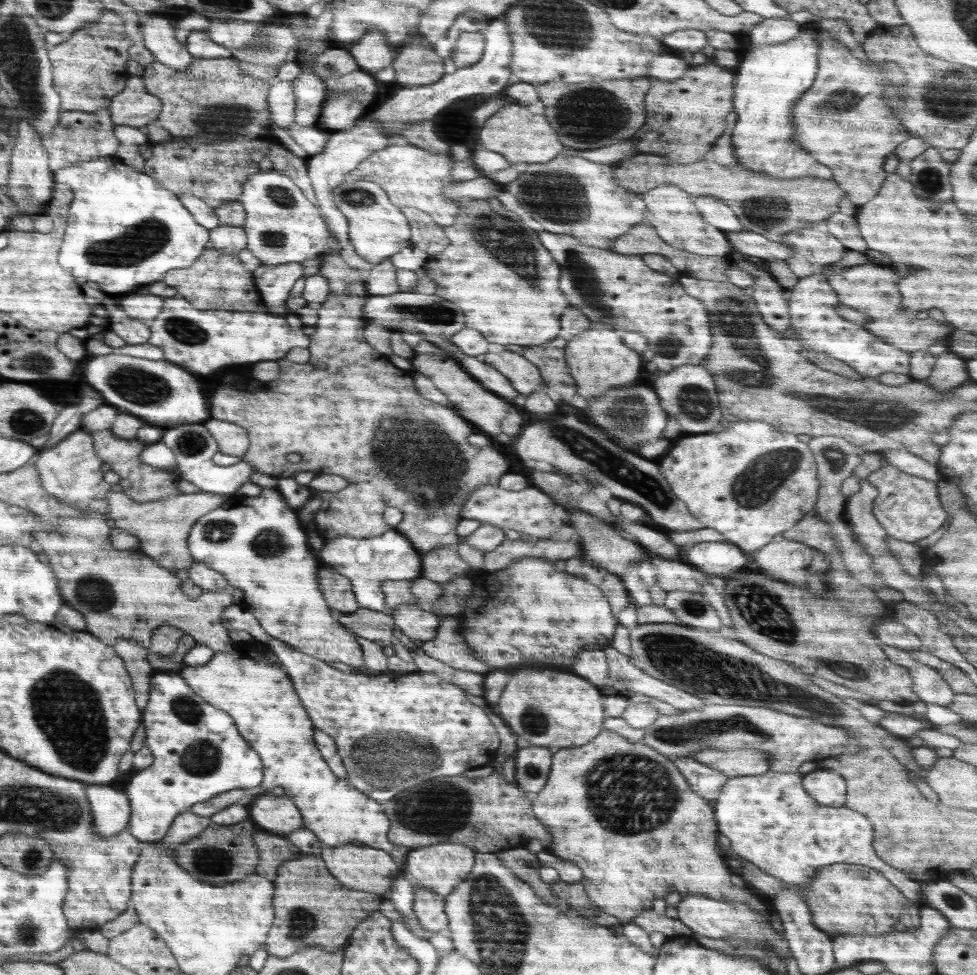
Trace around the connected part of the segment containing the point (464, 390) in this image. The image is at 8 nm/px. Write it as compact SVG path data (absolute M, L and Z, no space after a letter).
M420 354L412 358L412 366L416 368L416 372L432 378L434 386L440 390L449 400L449 406L468 420L471 424L478 424L482 430L480 432L490 432L490 434L498 434L500 432L500 422L508 414L508 410L512 408L512 404L504 402L500 396L484 390L480 386L480 382L476 382L474 378L470 378L458 362L448 358L446 354Z

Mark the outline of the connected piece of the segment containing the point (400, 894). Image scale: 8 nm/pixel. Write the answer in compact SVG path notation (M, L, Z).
M401 871L400 876L394 880L391 888L386 893L386 898L394 904L394 908L402 914L403 925L410 930L410 933L422 940L428 940L431 934L421 927L417 916L413 911L414 889L412 883L406 880L406 874Z

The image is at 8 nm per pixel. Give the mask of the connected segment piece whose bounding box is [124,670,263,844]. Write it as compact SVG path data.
M157 670L151 686L142 724L153 761L124 785L133 808L127 830L147 844L164 838L178 814L193 804L228 790L260 787L263 778L261 756L242 738L233 718L198 696L179 672Z

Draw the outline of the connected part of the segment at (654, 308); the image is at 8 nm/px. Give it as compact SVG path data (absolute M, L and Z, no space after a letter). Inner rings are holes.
M538 232L542 246L556 256L556 262L560 264L560 288L566 294L566 300L576 306L586 318L600 324L612 324L618 330L628 332L640 332L648 338L650 352L654 352L652 362L658 370L669 373L682 365L695 365L708 354L710 350L710 320L706 314L706 308L702 308L702 302L696 298L690 298L676 276L666 276L656 270L650 270L640 256L624 256L608 250L590 248L576 238L564 236L564 234L550 234L550 232Z

